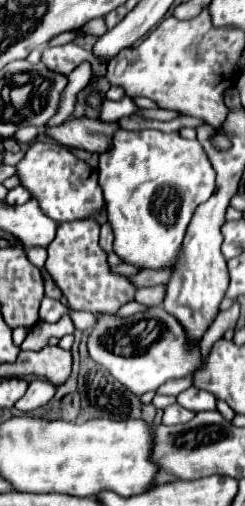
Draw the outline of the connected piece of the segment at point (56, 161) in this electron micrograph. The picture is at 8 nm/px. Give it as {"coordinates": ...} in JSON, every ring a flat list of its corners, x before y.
{"coordinates":[[34,140,16,164,16,176,20,178,20,186,28,188,34,200,40,200,40,210,56,222,92,218,104,206,96,170,84,160,78,160,66,146,56,142]]}

